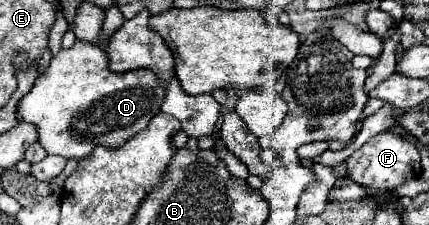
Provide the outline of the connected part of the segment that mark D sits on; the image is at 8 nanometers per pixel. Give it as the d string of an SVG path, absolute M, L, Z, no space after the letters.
M75 40L71 48L61 48L49 62L49 66L43 70L43 74L37 76L35 86L31 92L27 92L17 102L17 116L23 122L29 122L37 128L39 142L47 150L47 154L57 154L67 160L83 160L87 158L95 146L105 148L119 148L127 140L131 140L137 132L141 132L149 120L161 112L161 104L165 100L165 88L157 84L155 72L147 68L139 68L133 72L115 74L107 70L107 54L101 46L91 42Z

